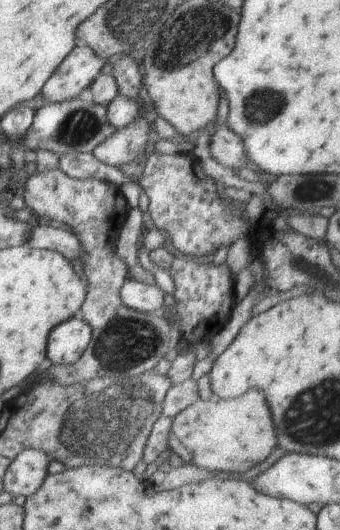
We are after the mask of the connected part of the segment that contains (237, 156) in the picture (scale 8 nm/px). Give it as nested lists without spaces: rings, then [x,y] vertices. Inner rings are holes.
[[[227,125],[219,127],[212,132],[209,148],[211,157],[225,169],[243,169],[251,167],[246,158],[242,141]]]

